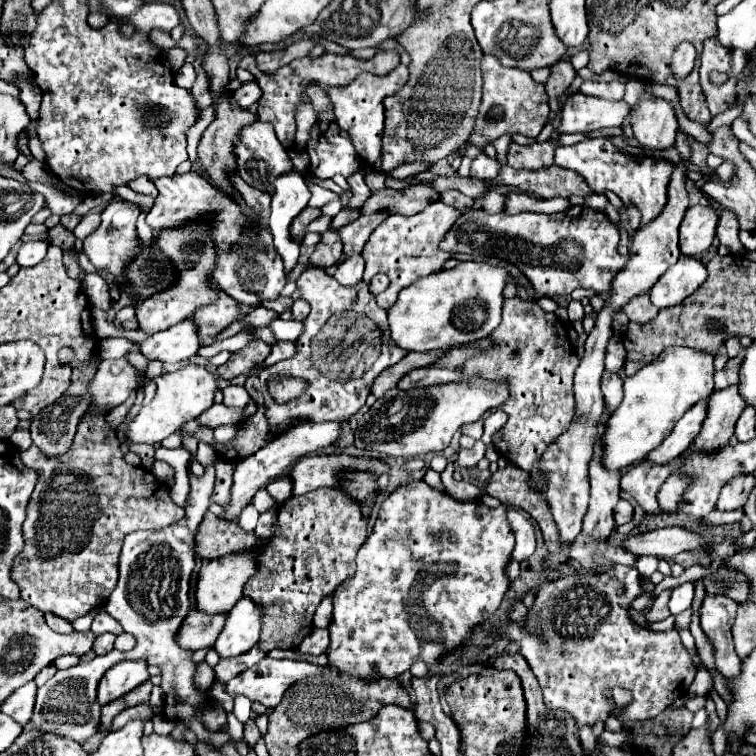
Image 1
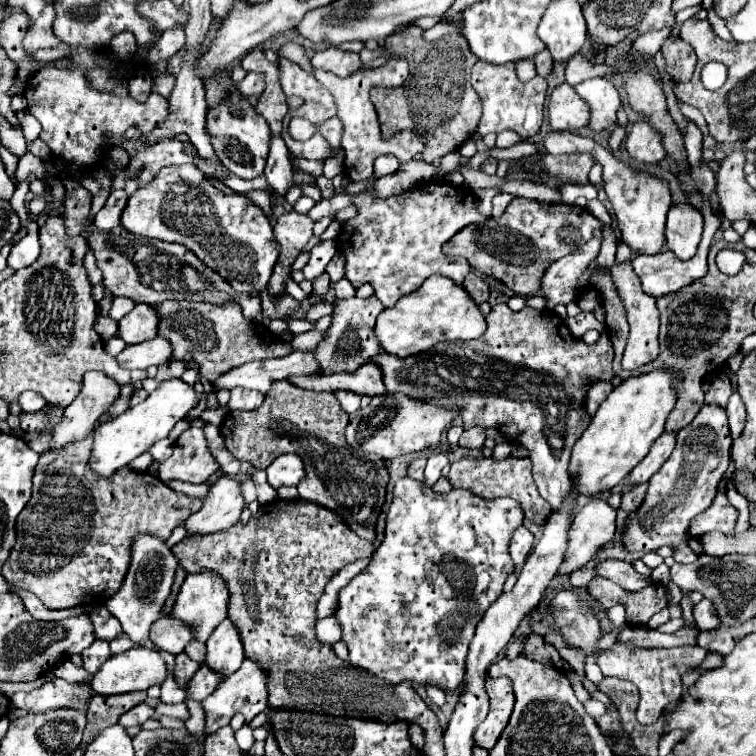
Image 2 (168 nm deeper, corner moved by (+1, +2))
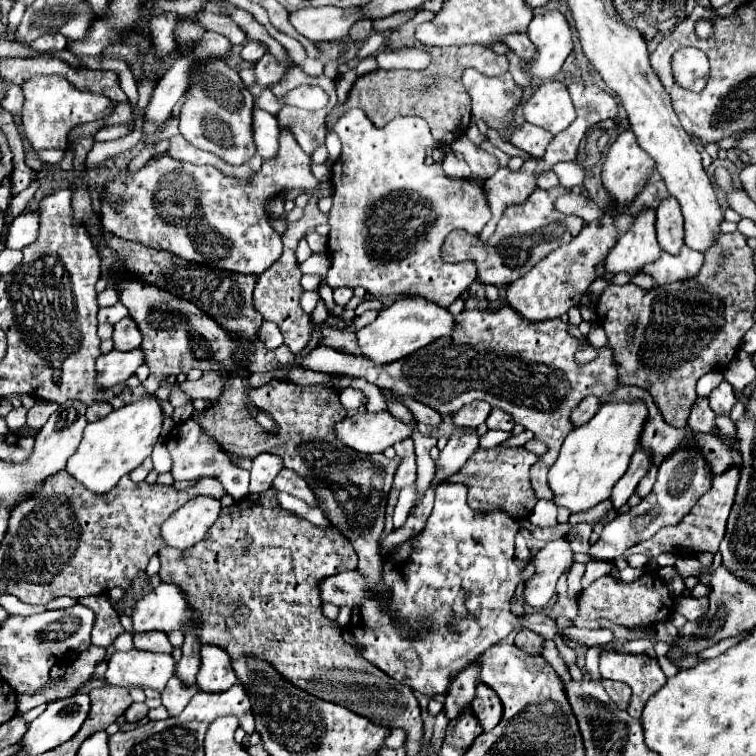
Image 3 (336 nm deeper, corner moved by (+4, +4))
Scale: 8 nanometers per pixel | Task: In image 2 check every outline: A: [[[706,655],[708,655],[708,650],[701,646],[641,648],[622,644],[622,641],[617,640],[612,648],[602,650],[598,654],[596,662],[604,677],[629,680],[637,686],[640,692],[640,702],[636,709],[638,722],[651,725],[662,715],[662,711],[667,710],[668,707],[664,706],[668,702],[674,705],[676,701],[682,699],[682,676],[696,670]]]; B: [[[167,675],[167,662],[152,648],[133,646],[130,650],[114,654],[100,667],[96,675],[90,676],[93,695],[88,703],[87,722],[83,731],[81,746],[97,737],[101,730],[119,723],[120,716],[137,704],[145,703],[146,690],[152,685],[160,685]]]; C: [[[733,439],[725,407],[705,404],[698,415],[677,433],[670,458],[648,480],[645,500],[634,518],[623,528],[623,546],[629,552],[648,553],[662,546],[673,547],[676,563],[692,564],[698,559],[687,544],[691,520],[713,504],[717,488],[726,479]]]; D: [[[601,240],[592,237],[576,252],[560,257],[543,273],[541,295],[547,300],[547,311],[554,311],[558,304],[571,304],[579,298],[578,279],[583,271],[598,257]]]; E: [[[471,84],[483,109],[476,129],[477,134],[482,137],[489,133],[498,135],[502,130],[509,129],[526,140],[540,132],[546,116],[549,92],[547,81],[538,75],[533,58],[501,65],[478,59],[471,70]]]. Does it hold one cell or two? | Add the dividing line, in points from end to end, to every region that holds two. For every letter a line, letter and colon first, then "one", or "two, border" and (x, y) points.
A: one
B: two, border (145, 691), (132, 690), (126, 693), (107, 695), (94, 693)
C: one
D: one
E: two, border (515, 63), (515, 74), (519, 79), (526, 81), (537, 75)

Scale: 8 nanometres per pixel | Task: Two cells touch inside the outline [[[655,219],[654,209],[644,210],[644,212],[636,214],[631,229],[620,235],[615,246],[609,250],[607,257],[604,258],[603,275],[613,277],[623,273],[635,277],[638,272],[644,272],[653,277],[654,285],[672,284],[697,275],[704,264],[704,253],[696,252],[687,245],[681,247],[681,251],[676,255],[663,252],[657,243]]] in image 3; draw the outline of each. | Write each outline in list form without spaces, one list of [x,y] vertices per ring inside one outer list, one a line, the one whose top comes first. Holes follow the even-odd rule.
[[[654,209],[636,214],[631,229],[620,235],[604,258],[603,275],[623,273],[635,277],[647,263],[659,258],[662,250],[657,243],[655,219]]]
[[[684,245],[679,254],[661,252],[655,262],[647,263],[642,272],[653,277],[654,285],[666,285],[696,276],[704,264],[704,253]]]

